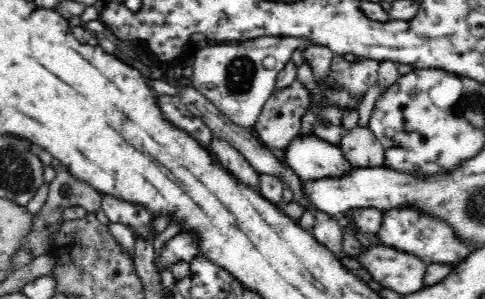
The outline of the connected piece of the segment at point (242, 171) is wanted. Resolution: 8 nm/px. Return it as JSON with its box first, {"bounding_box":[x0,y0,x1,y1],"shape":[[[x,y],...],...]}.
{"bounding_box":[207,134,260,192],"shape":[[[212,134],[212,139],[209,141],[207,149],[217,157],[226,170],[232,172],[236,178],[242,180],[243,183],[250,185],[253,189],[260,192],[260,185],[258,173],[252,164],[238,151],[238,149],[232,147],[226,139]]]}

